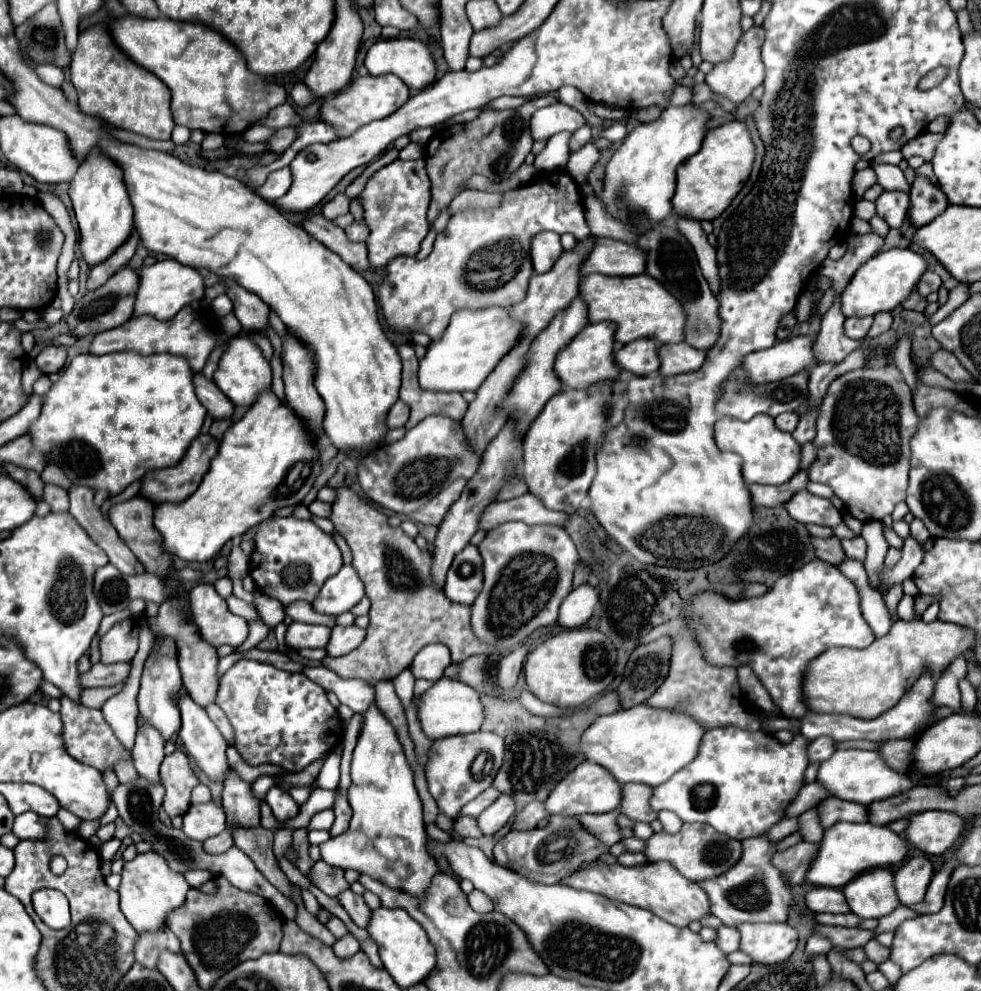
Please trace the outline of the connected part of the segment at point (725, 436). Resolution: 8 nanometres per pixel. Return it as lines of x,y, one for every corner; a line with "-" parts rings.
767,414
755,416
747,422
739,418
729,418
723,416
715,424
715,442
719,450
729,450
735,452
743,458
741,470
743,470
743,480
747,484
773,484
779,486
799,470
799,444
793,440
789,432
781,432
773,418

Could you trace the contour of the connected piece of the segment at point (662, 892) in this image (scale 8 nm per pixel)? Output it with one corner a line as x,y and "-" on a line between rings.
595,862
593,866
587,866
585,870
579,870
573,876
565,878
563,884
645,908
673,926
687,926
689,922
701,920
705,914
709,914
709,900
703,888
695,882
689,882
681,874
677,874
677,870
669,866
669,862
655,862
655,864
631,866
631,868
621,864

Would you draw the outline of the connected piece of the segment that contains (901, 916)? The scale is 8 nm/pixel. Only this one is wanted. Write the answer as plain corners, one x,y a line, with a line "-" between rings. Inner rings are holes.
899,906
899,908
893,910
889,916
879,918
879,926
875,928
875,936
883,934
883,932
895,932
901,922
905,922
905,920
909,920
909,918
915,918
915,916
919,916
915,910
909,910
909,908
905,908
905,906

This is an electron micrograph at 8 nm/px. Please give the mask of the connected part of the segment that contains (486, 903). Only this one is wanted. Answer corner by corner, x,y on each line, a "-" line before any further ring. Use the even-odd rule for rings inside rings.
473,890
473,892
469,894
469,904
471,904
471,908
477,910
477,912
491,912
491,910
493,910
493,902
491,902
481,890

